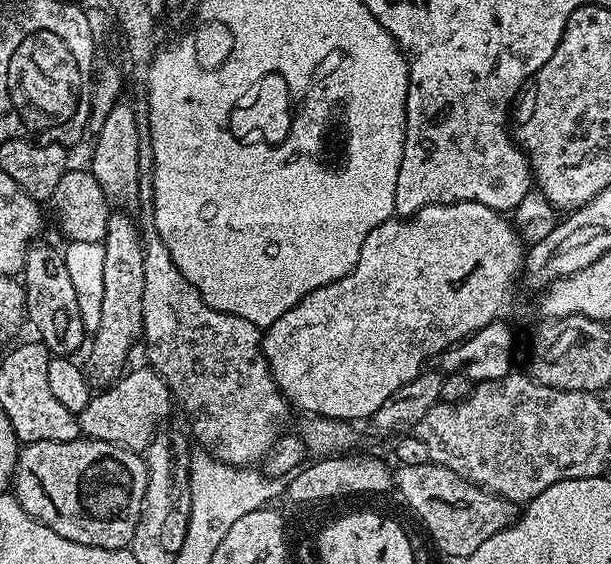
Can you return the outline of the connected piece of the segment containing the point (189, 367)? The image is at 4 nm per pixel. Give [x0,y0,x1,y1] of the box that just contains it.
[132,92,290,467]

